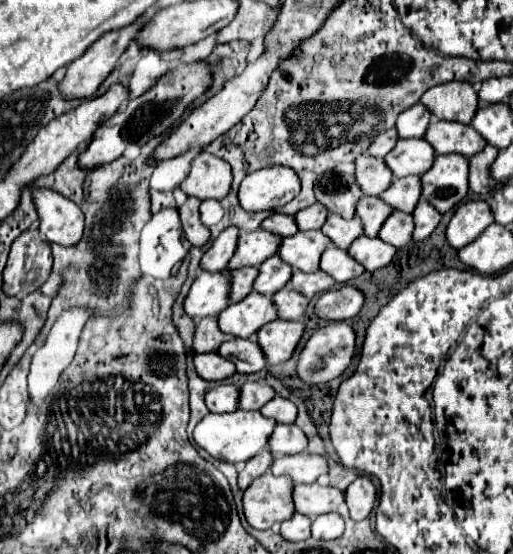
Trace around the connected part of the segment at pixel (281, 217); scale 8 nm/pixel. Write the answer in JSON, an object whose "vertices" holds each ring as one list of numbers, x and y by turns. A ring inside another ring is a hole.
{"vertices":[[271,214,263,224,261,224,265,230,269,232,275,232,279,236,295,236,299,232,297,228,297,222,295,222,295,216,289,216,289,214]]}

